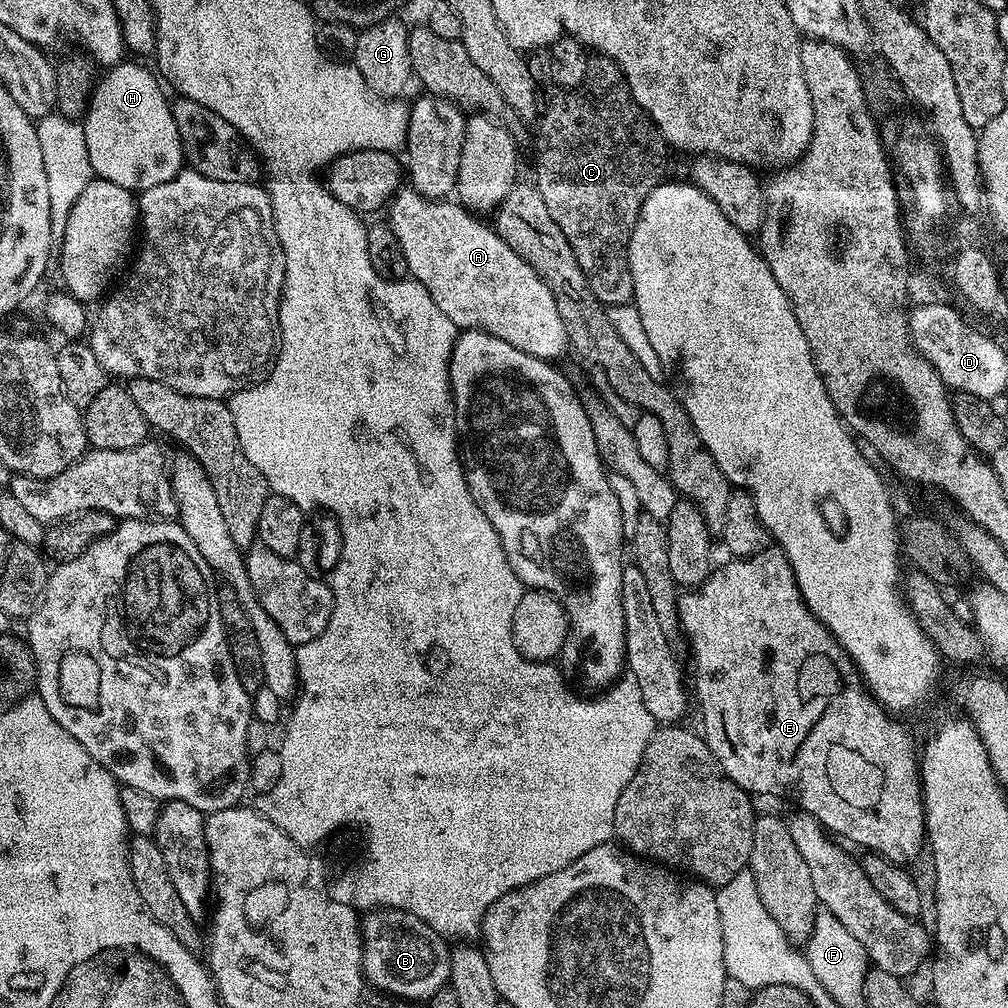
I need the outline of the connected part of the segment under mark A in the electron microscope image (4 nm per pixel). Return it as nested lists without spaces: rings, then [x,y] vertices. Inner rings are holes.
[[[411,186],[401,187],[393,195],[387,212],[386,223],[394,230],[398,246],[402,246],[408,276],[430,290],[430,298],[434,298],[438,310],[442,310],[442,314],[446,314],[457,329],[477,328],[489,332],[494,334],[494,338],[502,338],[502,342],[510,342],[510,346],[518,346],[518,350],[549,362],[569,351],[566,326],[562,326],[558,306],[554,306],[554,294],[550,294],[546,282],[542,282],[538,273],[518,254],[514,254],[510,246],[506,246],[495,227],[488,225],[487,228],[480,221],[483,219],[451,199],[431,200]]]

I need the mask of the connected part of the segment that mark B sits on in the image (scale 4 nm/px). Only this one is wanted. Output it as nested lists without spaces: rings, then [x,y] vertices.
[[[377,908],[363,917],[360,939],[364,941],[364,977],[377,992],[409,1002],[424,1002],[448,984],[449,945],[422,918],[402,910]]]

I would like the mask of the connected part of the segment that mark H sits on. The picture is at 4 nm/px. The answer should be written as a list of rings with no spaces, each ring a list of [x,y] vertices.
[[[121,62],[109,67],[104,77],[99,77],[92,90],[92,101],[82,117],[86,134],[86,154],[90,154],[90,166],[95,179],[112,182],[125,192],[139,194],[150,190],[150,186],[162,186],[162,182],[170,182],[185,167],[184,147],[178,138],[178,126],[174,126],[172,105],[169,97],[164,97],[156,76],[148,68],[140,64]]]

